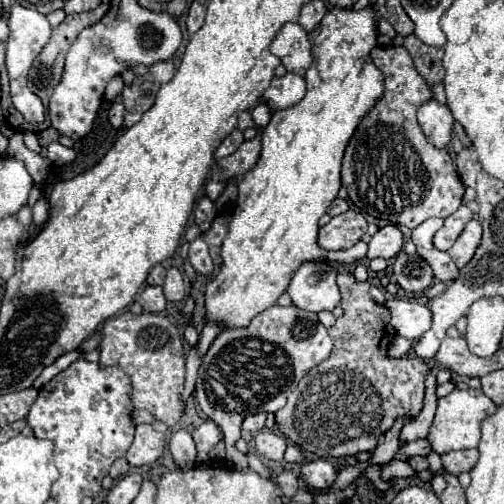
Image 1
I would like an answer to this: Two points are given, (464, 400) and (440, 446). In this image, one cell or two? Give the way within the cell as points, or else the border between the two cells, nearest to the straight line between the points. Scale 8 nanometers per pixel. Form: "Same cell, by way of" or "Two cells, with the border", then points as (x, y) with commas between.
Same cell, by way of (444, 423)

